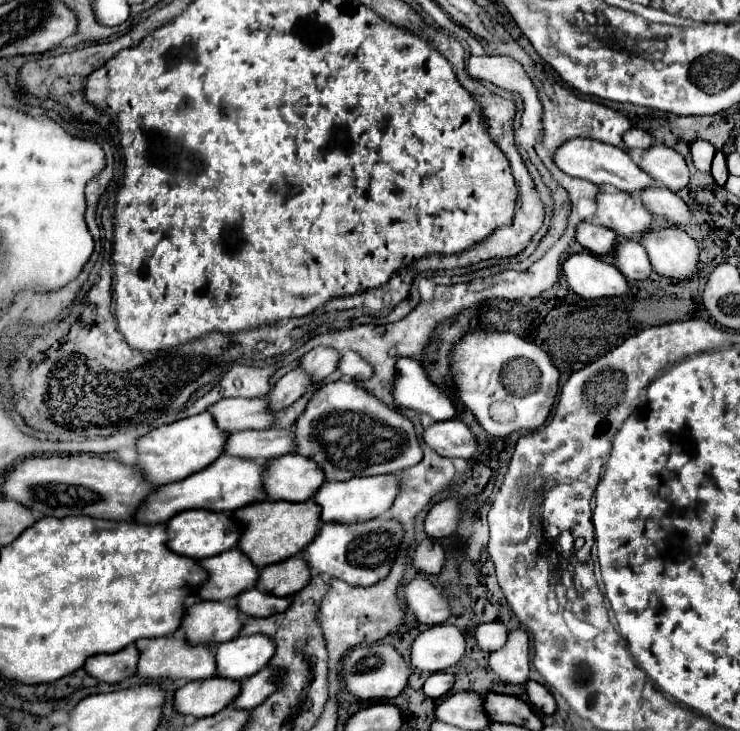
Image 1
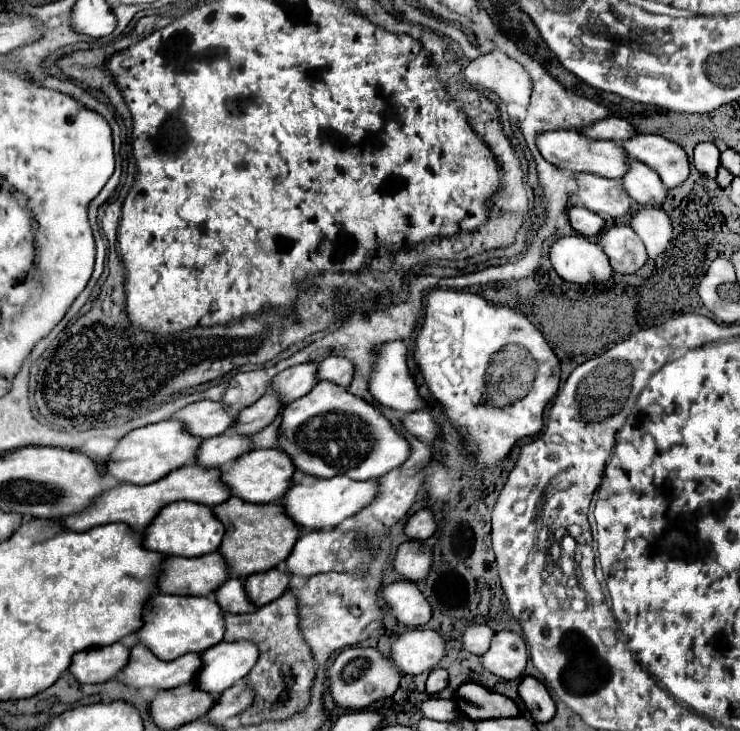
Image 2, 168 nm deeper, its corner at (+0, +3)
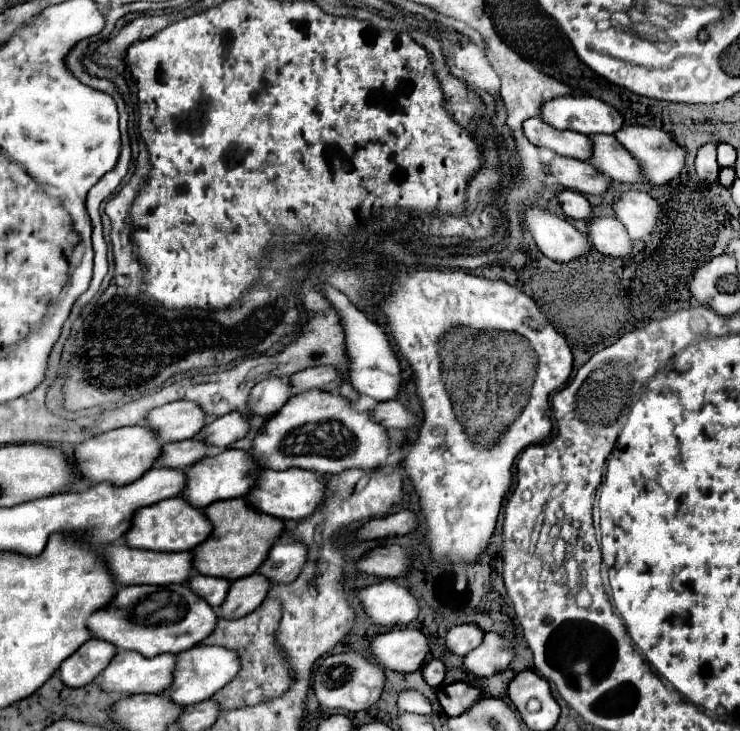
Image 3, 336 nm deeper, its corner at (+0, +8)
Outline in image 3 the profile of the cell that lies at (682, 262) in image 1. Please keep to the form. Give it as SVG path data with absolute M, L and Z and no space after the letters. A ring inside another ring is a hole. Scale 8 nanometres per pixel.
M639 190L625 192L613 206L615 216L625 224L631 240L645 240L649 232L657 226L659 204L647 194Z

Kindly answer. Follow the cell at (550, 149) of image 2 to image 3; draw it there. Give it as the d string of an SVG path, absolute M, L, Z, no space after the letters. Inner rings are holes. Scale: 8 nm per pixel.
M529 118L523 124L525 136L531 144L549 148L559 156L569 156L575 160L589 160L589 136L571 130L557 130L545 124L541 118Z

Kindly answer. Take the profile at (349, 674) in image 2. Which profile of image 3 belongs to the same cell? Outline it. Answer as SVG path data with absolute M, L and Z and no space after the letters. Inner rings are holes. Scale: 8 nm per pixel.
M349 650L343 654L333 654L323 658L319 670L315 672L315 696L317 700L325 706L325 708L341 708L347 712L359 712L359 710L367 710L369 706L373 706L381 692L383 692L383 684L385 684L385 672L369 662L363 654Z

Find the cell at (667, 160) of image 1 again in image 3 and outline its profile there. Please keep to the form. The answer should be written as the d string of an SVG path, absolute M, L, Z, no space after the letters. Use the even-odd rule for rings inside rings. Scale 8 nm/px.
M623 126L615 138L641 162L643 174L651 184L667 184L685 166L685 150L665 130Z

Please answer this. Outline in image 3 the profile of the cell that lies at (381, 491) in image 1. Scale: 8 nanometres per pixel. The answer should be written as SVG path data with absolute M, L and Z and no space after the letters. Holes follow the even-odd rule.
M289 468L289 470L261 470L261 476L255 484L255 488L251 490L251 494L247 496L247 500L259 510L265 512L269 516L281 518L281 520L305 520L305 516L311 516L319 506L321 500L325 500L327 496L327 484L325 478L317 472L311 470L301 470L301 468Z

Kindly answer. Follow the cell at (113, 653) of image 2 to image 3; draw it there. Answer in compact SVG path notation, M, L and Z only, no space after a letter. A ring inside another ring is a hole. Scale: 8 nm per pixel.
M87 640L77 652L61 662L61 680L71 688L87 686L109 666L115 652L117 648L113 648L113 644L105 644L105 640Z

